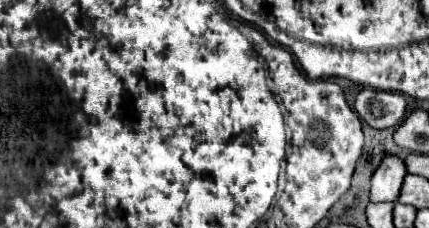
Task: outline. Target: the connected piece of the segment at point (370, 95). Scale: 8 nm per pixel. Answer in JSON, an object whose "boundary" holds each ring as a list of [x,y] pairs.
{"boundary":[[[362,89],[356,95],[354,111],[374,129],[394,127],[406,111],[406,101],[400,93],[382,93],[380,89]]]}

